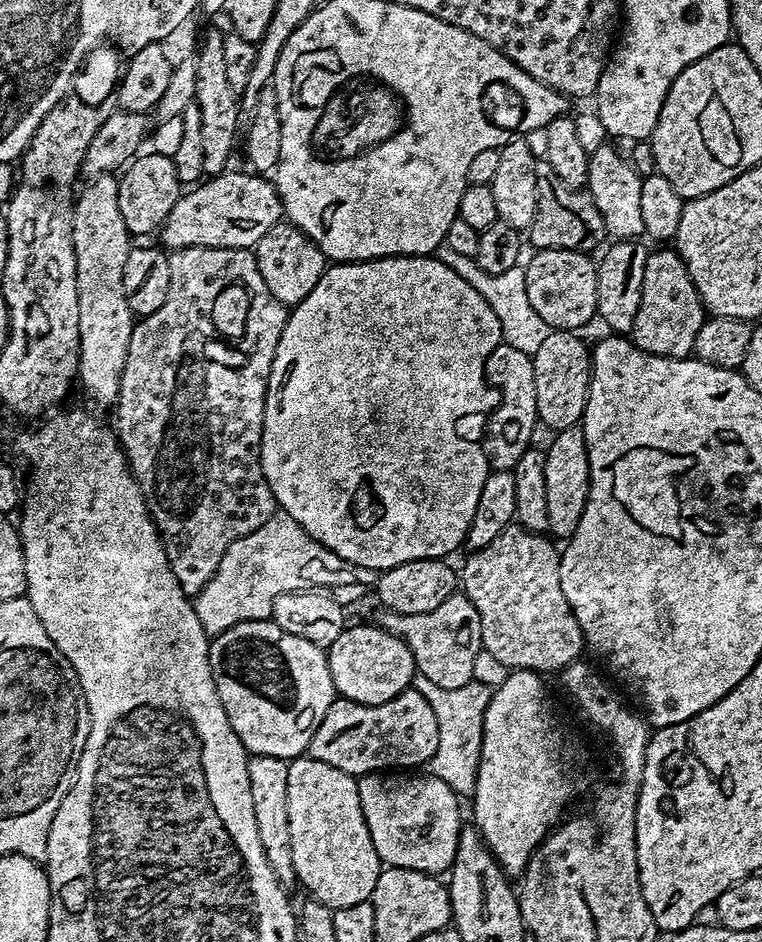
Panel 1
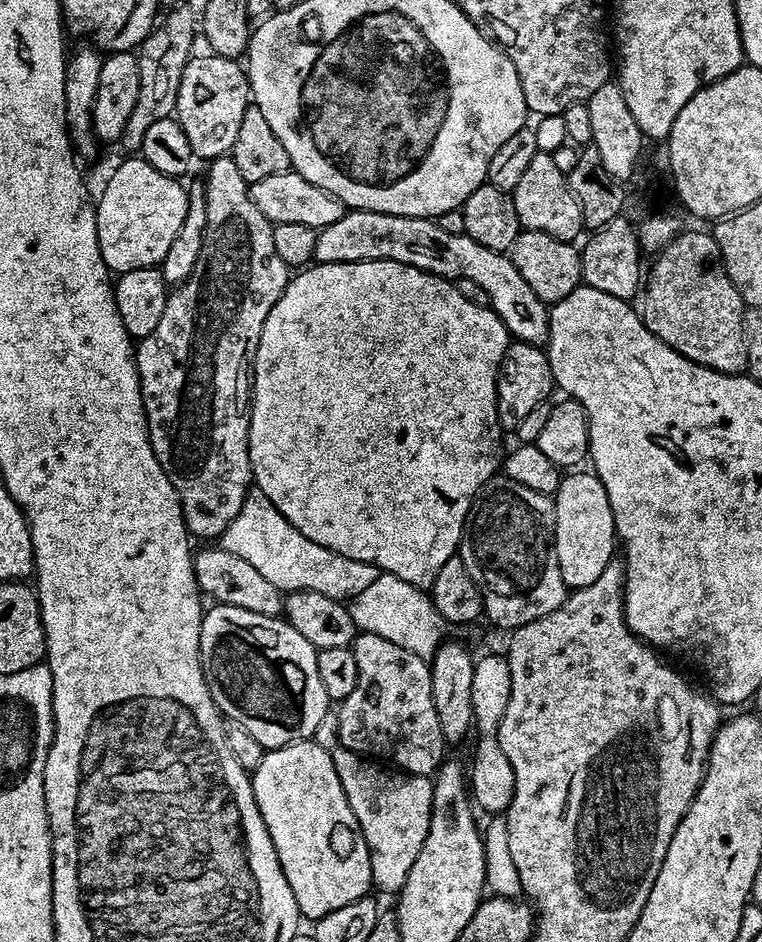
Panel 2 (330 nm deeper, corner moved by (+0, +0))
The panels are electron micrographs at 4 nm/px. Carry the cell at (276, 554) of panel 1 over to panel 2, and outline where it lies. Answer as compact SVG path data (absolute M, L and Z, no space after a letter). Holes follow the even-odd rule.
M255 486L249 487L242 510L218 537L218 544L230 554L238 554L238 558L250 562L258 574L274 582L285 594L317 592L331 600L350 602L362 594L366 586L371 586L374 578L382 575L381 569L370 562L358 562L306 538L306 534L298 531Z

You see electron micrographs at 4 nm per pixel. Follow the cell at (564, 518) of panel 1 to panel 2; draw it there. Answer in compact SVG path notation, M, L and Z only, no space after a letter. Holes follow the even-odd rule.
M572 470L561 479L558 490L554 494L556 506L556 553L558 554L558 566L562 570L562 578L569 589L575 590L590 586L602 570L614 558L612 551L617 551L618 537L616 535L616 523L614 514L610 510L610 498L606 498L606 490L600 479L591 471Z

